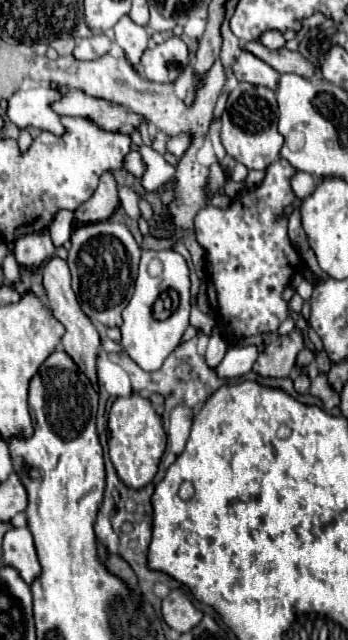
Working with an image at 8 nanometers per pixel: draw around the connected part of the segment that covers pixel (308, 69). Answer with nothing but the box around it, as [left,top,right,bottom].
[243,42,317,78]

